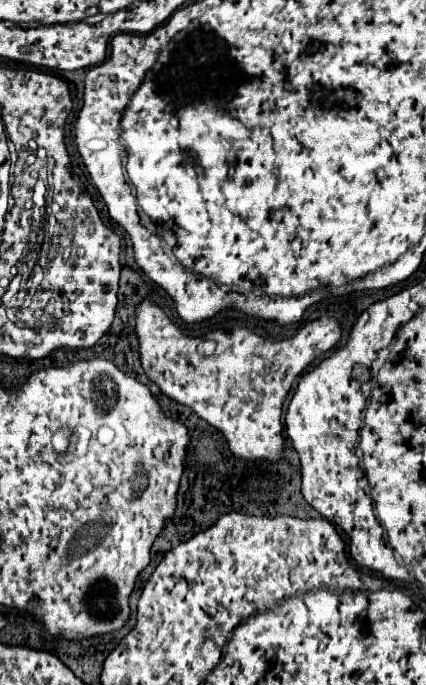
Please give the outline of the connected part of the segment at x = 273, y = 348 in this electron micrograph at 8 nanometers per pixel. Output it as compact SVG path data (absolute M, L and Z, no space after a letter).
M145 299L137 307L137 337L143 369L167 397L187 405L209 425L219 429L229 441L229 449L241 455L241 459L279 461L283 457L283 401L301 371L313 359L335 347L341 339L341 329L335 319L321 317L303 325L303 329L293 335L293 341L275 341L239 327L225 334L213 355L207 357L197 353L201 339L183 333L163 309Z

